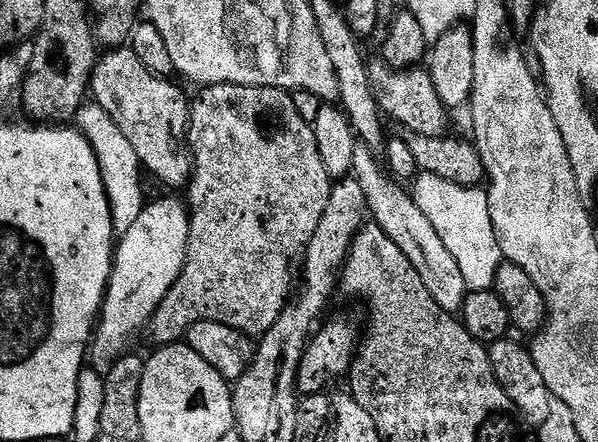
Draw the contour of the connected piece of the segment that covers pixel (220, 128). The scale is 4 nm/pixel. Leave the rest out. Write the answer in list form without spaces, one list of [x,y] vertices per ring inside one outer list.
[[[208,86],[200,94],[203,95],[201,95],[196,102],[194,99],[194,101],[190,103],[189,121],[187,124],[187,140],[191,147],[191,157],[193,159],[191,180],[185,190],[185,193],[187,193],[187,198],[185,197],[185,205],[188,214],[191,216],[191,219],[189,220],[189,240],[187,241],[187,259],[183,265],[182,272],[179,273],[178,280],[173,284],[173,288],[169,288],[167,295],[159,301],[159,307],[155,309],[155,314],[150,320],[149,331],[151,330],[151,338],[153,341],[155,341],[154,345],[156,347],[169,346],[178,343],[180,339],[186,335],[187,329],[198,322],[216,322],[217,324],[225,324],[229,328],[239,330],[248,336],[262,336],[266,330],[273,328],[273,324],[281,316],[281,312],[289,305],[289,299],[293,294],[293,286],[291,290],[291,270],[289,267],[287,267],[287,253],[289,253],[290,250],[297,249],[298,246],[299,249],[306,248],[306,246],[309,244],[309,240],[313,236],[313,232],[317,232],[317,224],[321,220],[321,215],[325,213],[325,208],[329,205],[329,192],[331,191],[331,187],[333,185],[333,180],[329,176],[329,172],[325,172],[325,164],[321,161],[321,151],[317,149],[315,127],[312,125],[312,123],[306,122],[301,118],[300,113],[297,112],[292,95],[288,93],[288,91],[278,90],[277,88],[269,88],[268,86]]]

